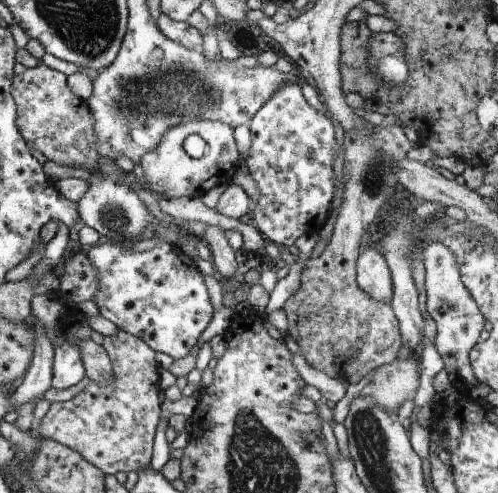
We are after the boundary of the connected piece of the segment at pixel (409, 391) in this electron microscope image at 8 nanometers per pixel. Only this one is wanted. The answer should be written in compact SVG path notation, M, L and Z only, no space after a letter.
M406 353L400 360L376 369L365 393L391 411L408 399L414 398L419 387L419 361L417 356Z

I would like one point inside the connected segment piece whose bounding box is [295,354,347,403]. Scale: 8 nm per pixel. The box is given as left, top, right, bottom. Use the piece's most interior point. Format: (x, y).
(332, 389)

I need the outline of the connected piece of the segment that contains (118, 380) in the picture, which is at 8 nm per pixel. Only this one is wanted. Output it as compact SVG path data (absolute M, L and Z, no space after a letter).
M122 329L115 335L104 337L103 348L107 349L113 362L115 376L109 385L99 385L94 381L69 401L52 403L46 415L41 419L39 433L42 438L51 438L76 449L84 458L90 461L106 475L118 474L118 471L129 472L140 467L150 467L152 442L156 424L160 418L160 396L152 387L159 382L159 364L156 364L156 351L139 337Z

